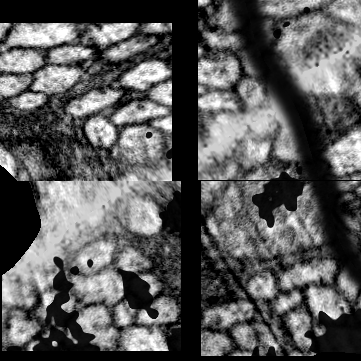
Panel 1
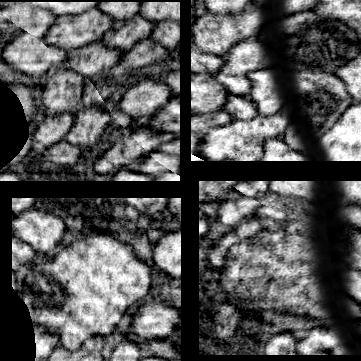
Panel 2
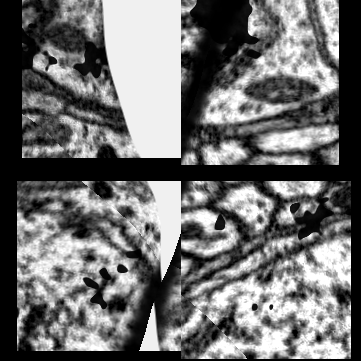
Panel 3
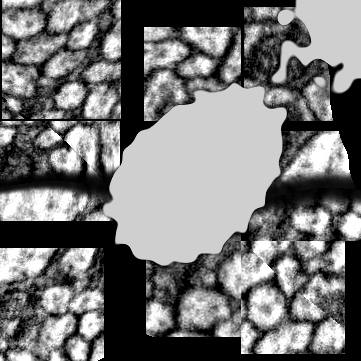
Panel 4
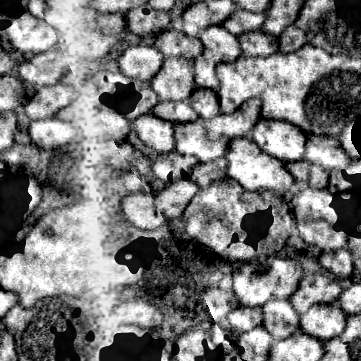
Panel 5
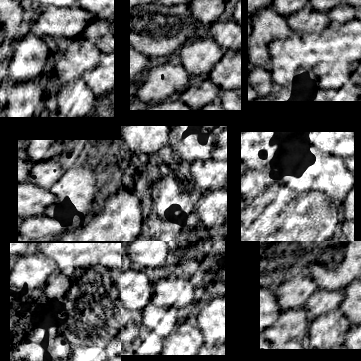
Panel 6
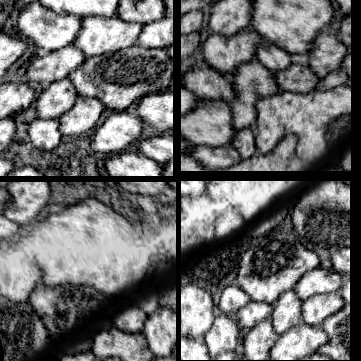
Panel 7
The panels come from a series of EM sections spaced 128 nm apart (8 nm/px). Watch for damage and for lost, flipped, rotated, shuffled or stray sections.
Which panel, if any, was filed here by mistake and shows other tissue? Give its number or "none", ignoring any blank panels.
3

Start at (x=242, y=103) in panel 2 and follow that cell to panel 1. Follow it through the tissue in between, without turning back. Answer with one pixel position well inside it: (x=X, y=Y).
(x=249, y=89)

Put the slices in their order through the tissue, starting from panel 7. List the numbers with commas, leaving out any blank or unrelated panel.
7, 6, 5, 4, 2, 1

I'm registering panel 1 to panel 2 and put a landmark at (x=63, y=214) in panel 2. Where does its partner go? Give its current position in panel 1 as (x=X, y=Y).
(x=32, y=147)

